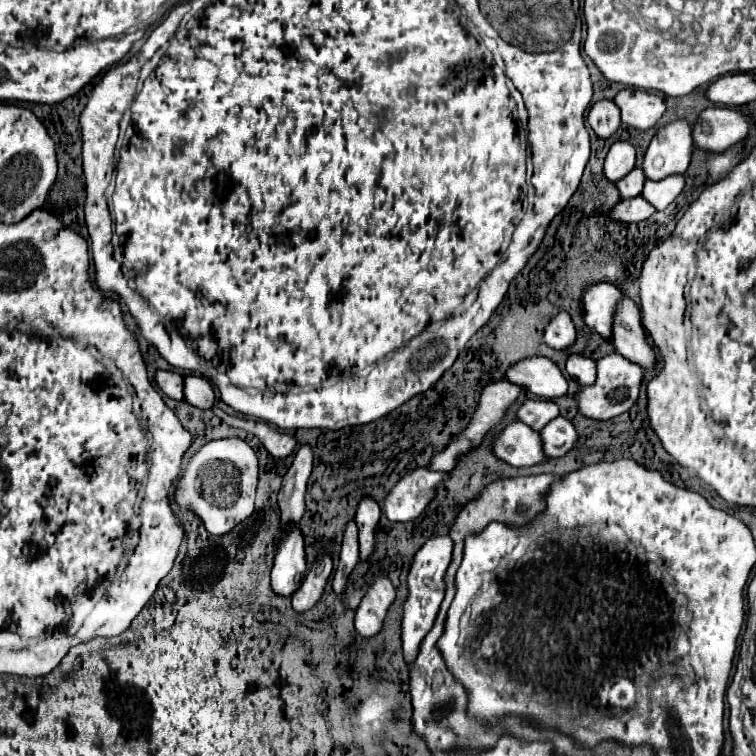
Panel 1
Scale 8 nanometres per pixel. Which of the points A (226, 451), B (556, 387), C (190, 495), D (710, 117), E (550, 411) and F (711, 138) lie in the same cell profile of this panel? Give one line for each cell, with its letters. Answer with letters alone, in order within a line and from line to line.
A C
B
D F
E

